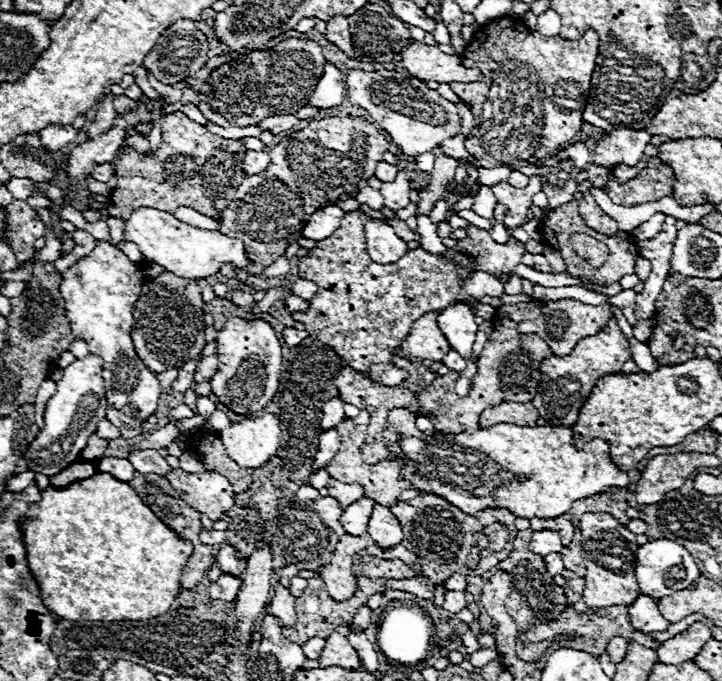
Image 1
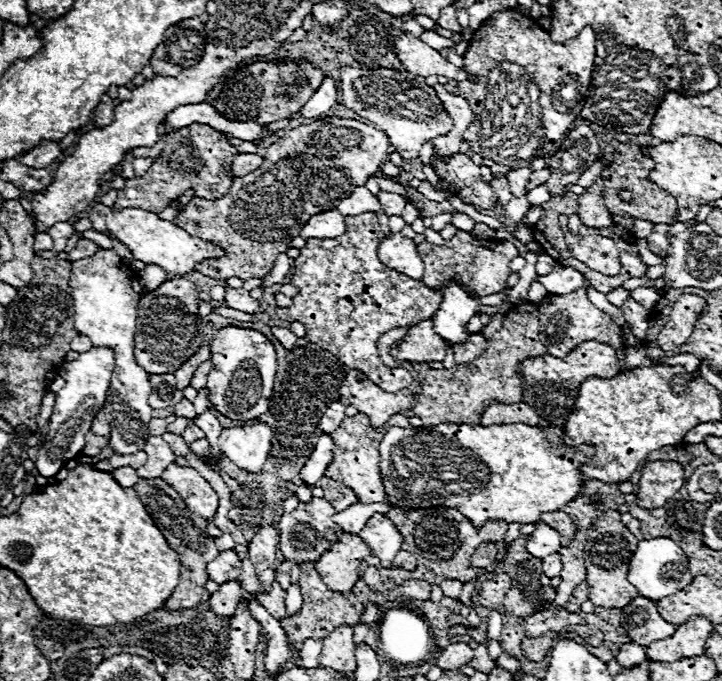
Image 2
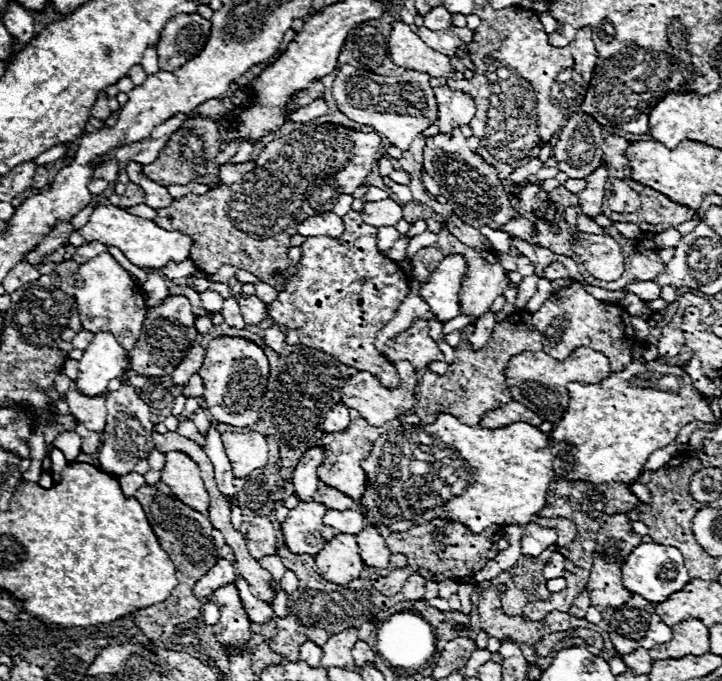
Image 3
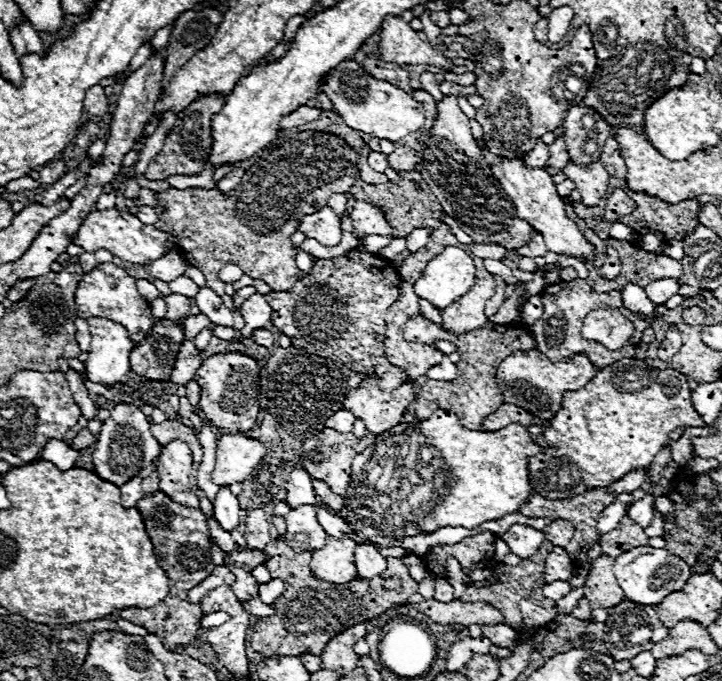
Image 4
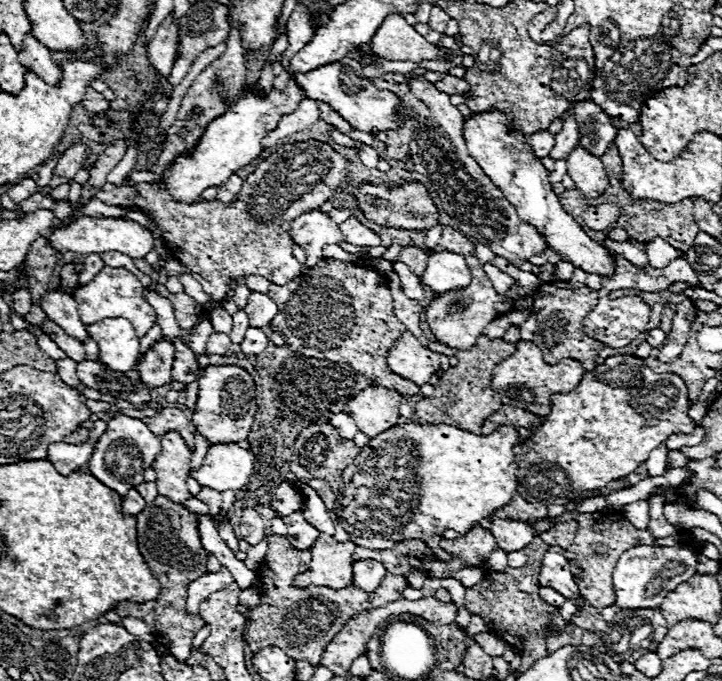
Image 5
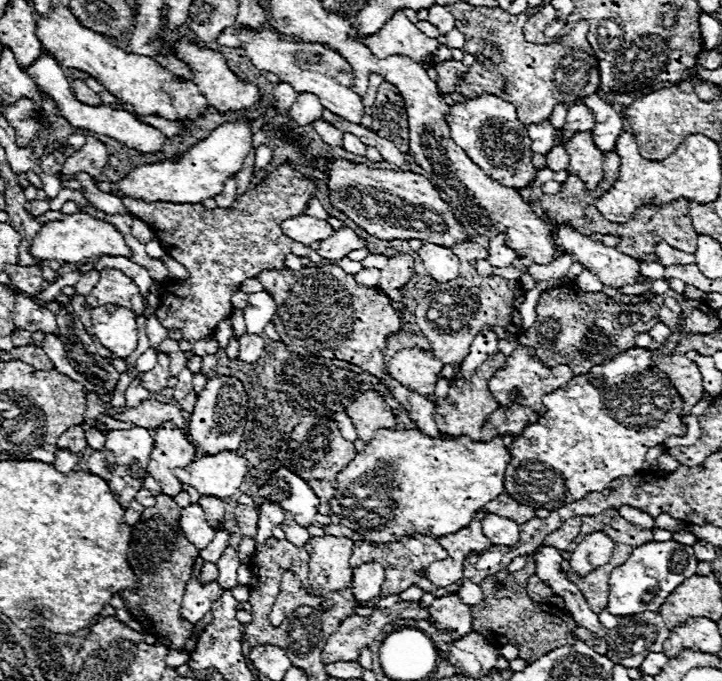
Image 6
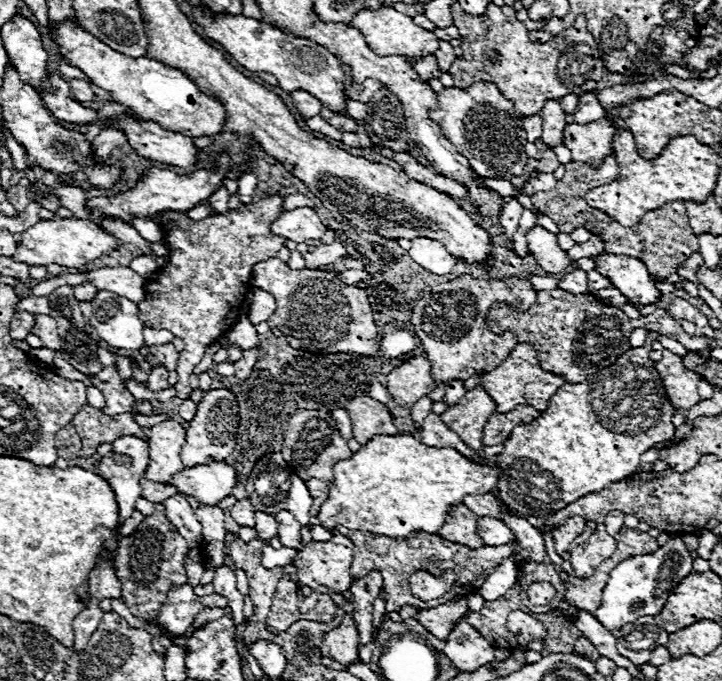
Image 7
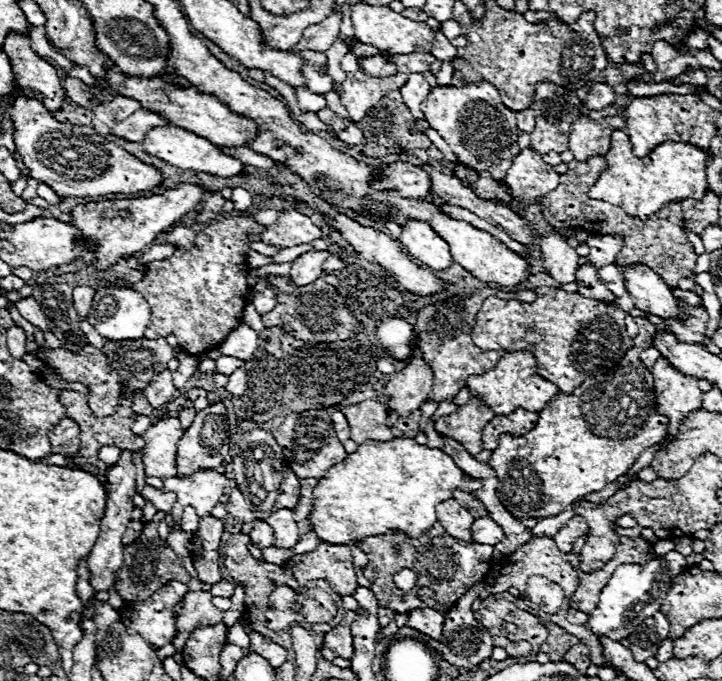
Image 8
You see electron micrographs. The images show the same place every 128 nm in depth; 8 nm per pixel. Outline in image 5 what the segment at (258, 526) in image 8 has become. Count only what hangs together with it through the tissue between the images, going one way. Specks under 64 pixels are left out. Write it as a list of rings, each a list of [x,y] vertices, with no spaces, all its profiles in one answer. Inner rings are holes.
[[[286,480],[282,482],[276,492],[274,492],[274,500],[270,504],[280,516],[286,516],[286,514],[292,514],[296,510],[302,510],[304,506],[304,494],[300,494],[296,488],[294,488],[294,482],[292,480]],[[262,540],[260,544],[256,544],[256,546],[250,546],[250,550],[246,552],[246,566],[250,566],[250,570],[254,570],[254,568],[258,568],[260,564],[262,564],[262,558],[266,556],[266,550],[268,550],[268,544],[266,544],[266,540]]]

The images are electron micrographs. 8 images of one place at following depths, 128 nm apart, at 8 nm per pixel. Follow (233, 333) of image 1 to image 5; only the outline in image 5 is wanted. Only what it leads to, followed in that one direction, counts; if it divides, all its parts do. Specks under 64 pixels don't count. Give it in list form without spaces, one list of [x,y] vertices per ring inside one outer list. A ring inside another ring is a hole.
[[[234,364],[206,366],[198,378],[198,384],[200,392],[192,420],[196,430],[210,442],[238,442],[246,448],[258,444],[260,410],[266,404],[266,398],[256,392],[252,376],[244,368]]]

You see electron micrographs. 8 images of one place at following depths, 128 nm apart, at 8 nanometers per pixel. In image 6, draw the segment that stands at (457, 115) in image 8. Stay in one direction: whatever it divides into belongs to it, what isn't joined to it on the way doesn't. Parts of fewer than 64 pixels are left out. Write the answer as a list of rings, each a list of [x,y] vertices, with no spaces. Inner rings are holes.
[[[484,94],[480,98],[472,98],[464,104],[454,104],[446,116],[450,126],[450,138],[466,150],[474,164],[478,164],[488,178],[494,178],[506,188],[520,190],[528,186],[536,178],[536,168],[532,164],[532,140],[526,132],[526,126],[518,120],[516,108],[508,102]]]

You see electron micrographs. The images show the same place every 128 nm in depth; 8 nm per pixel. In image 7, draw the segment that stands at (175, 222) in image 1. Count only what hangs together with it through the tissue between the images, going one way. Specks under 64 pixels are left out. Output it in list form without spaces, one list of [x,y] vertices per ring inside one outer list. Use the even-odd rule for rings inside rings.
[[[56,218],[56,220],[40,220],[38,224],[24,230],[18,238],[18,250],[16,250],[14,258],[18,258],[18,262],[26,262],[28,266],[48,266],[54,262],[58,266],[80,268],[80,266],[84,266],[84,264],[88,264],[100,256],[114,252],[116,248],[118,248],[118,240],[112,234],[108,234],[104,228],[100,228],[96,222],[80,220],[80,218]]]

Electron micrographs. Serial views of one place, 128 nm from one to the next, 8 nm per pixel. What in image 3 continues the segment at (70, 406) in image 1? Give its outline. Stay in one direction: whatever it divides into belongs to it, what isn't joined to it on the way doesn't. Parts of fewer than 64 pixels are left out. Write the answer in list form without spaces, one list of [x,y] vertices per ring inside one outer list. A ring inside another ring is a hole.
[[[94,334],[94,340],[78,360],[76,388],[86,396],[102,396],[108,382],[120,378],[126,368],[124,348],[112,334]],[[62,430],[54,440],[52,446],[62,450],[62,454],[66,456],[66,460],[76,460],[76,456],[82,452],[82,438],[76,434],[76,430]]]

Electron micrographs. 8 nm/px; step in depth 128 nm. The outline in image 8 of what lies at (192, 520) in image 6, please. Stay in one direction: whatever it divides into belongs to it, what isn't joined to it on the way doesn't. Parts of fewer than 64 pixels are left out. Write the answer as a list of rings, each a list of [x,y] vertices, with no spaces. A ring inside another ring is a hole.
[[[144,486],[144,498],[150,500],[156,510],[162,510],[166,514],[170,514],[172,510],[172,504],[176,502],[176,494],[170,494],[170,492],[162,492],[162,490],[156,490],[152,486]]]

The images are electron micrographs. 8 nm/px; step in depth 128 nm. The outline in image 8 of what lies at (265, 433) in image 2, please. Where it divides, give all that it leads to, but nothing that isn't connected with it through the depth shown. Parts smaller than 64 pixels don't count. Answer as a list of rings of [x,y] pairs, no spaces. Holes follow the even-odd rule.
[[[202,470],[190,476],[164,478],[162,490],[176,492],[178,496],[170,516],[176,520],[176,524],[180,524],[180,514],[184,512],[186,506],[194,506],[198,516],[208,516],[224,496],[228,482],[230,480],[216,470]]]

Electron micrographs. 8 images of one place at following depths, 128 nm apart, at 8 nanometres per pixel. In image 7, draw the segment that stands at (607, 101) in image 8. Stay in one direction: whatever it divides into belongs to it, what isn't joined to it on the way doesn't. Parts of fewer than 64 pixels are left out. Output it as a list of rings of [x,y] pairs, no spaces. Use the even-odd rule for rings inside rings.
[[[586,92],[584,96],[580,96],[580,102],[572,112],[574,122],[596,122],[598,118],[604,118],[604,116],[606,116],[604,108],[600,106],[600,102],[592,92]]]

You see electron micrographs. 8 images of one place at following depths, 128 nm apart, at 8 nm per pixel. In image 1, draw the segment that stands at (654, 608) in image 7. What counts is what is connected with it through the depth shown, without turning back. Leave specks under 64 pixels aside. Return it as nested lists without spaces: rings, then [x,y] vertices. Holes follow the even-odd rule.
[[[660,538],[660,540],[650,540],[650,542],[646,542],[638,548],[636,572],[634,574],[636,574],[636,580],[638,580],[640,592],[654,598],[654,600],[660,600],[664,596],[670,596],[670,594],[690,586],[694,582],[694,578],[700,576],[700,570],[696,566],[694,558],[690,556],[690,552],[684,546],[680,546],[672,540]]]

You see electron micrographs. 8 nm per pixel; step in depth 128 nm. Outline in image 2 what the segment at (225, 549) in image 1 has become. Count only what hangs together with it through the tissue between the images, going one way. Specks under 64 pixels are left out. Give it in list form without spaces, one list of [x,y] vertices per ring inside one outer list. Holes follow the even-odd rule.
[[[224,550],[218,554],[216,560],[212,560],[208,564],[206,572],[208,572],[208,578],[212,578],[218,584],[228,582],[228,580],[236,580],[240,574],[240,560],[234,550]]]

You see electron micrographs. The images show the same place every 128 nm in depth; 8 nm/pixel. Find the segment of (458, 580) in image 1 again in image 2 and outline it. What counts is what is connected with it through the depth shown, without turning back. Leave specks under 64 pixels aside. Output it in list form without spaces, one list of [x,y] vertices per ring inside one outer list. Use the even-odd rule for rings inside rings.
[[[444,580],[444,582],[440,584],[440,588],[442,588],[444,596],[458,598],[458,594],[460,594],[460,590],[462,590],[462,582],[458,582],[458,580]]]

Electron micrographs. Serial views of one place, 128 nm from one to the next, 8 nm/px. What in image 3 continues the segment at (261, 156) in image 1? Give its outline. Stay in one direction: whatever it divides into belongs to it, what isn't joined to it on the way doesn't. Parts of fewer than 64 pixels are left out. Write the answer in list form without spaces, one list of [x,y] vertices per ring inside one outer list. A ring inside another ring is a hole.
[[[248,160],[248,162],[242,162],[242,164],[222,164],[220,166],[220,178],[222,178],[222,184],[236,184],[242,180],[244,174],[252,172],[256,166],[254,160]]]

